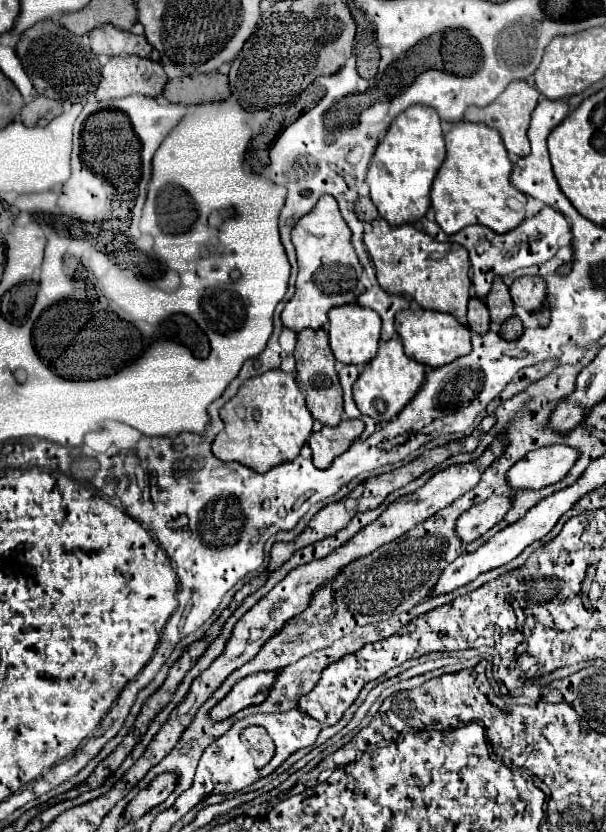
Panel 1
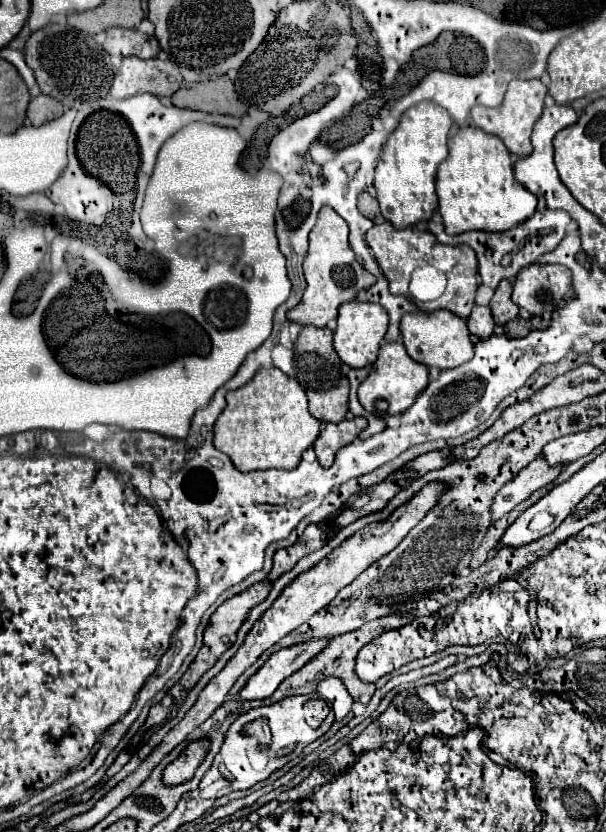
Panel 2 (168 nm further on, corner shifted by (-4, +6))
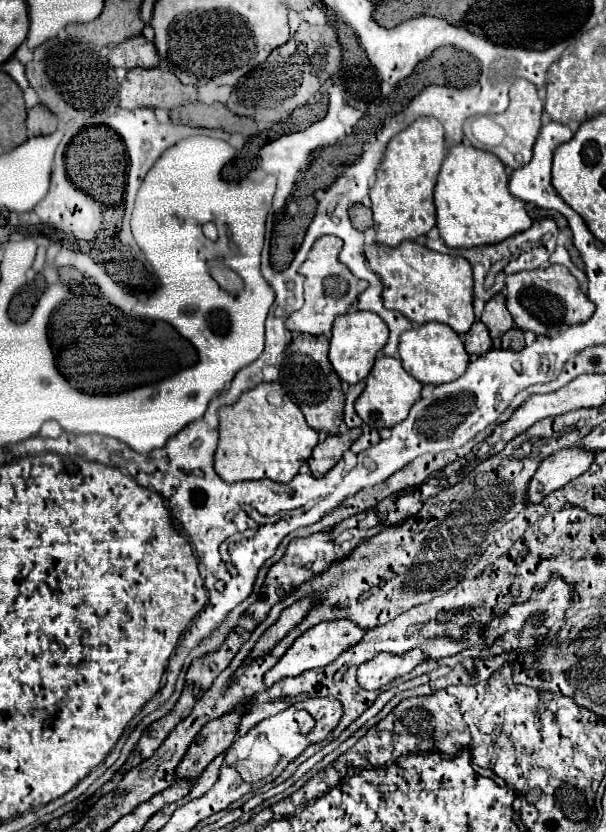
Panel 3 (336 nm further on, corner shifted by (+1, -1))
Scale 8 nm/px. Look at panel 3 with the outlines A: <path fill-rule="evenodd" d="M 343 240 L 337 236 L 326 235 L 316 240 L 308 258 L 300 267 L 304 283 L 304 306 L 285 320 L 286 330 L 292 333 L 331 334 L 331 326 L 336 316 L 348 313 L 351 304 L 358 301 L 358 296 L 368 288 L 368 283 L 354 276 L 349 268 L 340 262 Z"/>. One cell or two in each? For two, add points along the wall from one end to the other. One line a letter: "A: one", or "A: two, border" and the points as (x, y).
A: one

